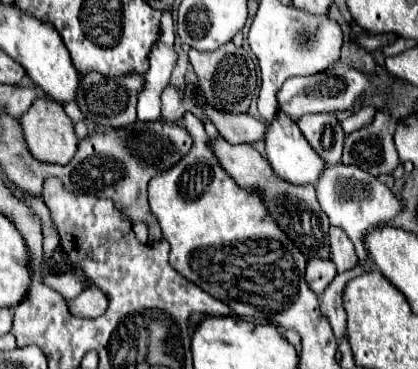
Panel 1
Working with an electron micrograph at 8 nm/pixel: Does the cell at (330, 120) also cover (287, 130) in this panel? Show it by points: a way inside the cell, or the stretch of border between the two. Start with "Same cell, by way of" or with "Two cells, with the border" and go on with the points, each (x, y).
Two cells, with the border (296, 121), (298, 128), (300, 128), (304, 138), (312, 146), (313, 151), (316, 151), (317, 155), (320, 155), (327, 165)

